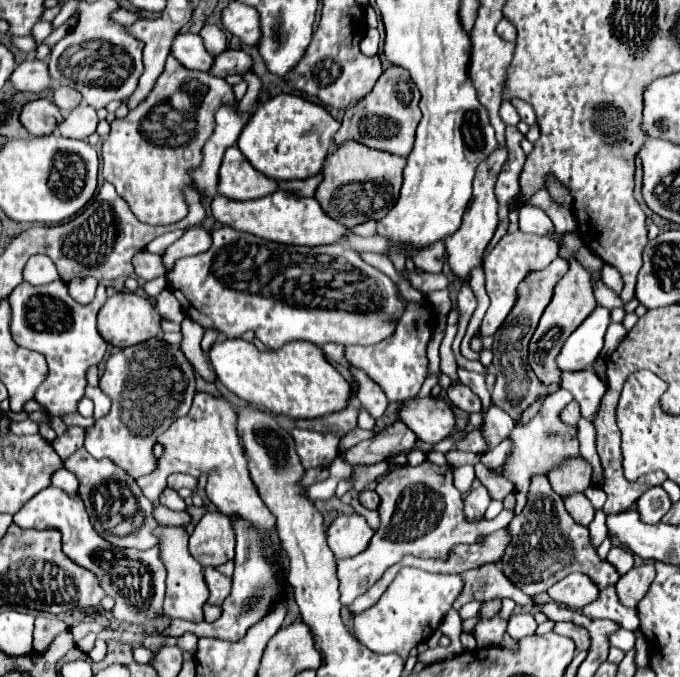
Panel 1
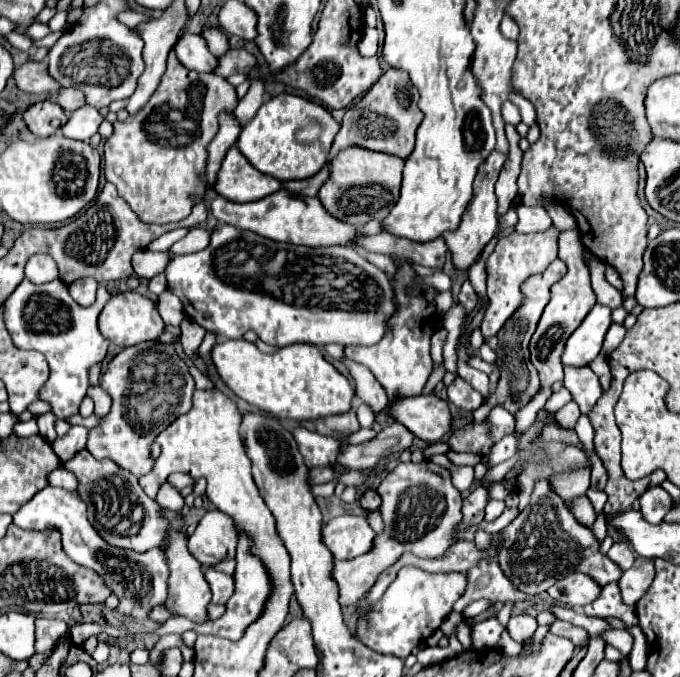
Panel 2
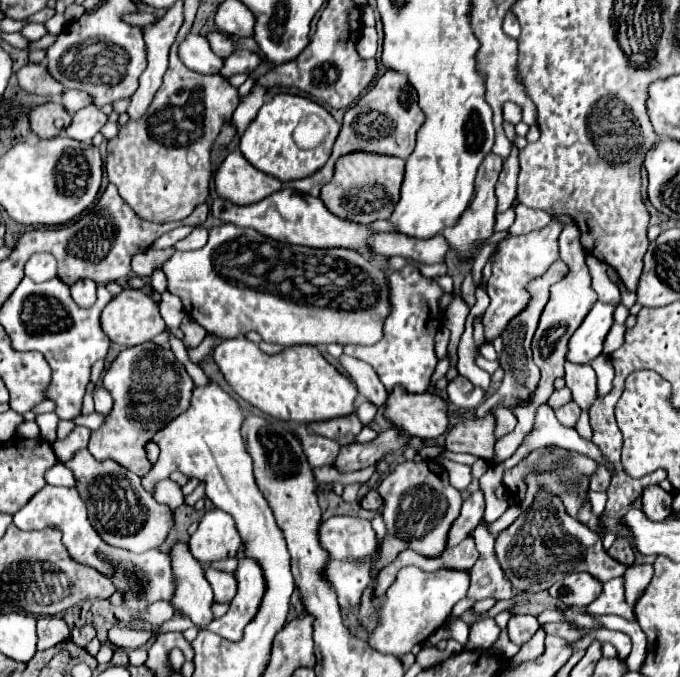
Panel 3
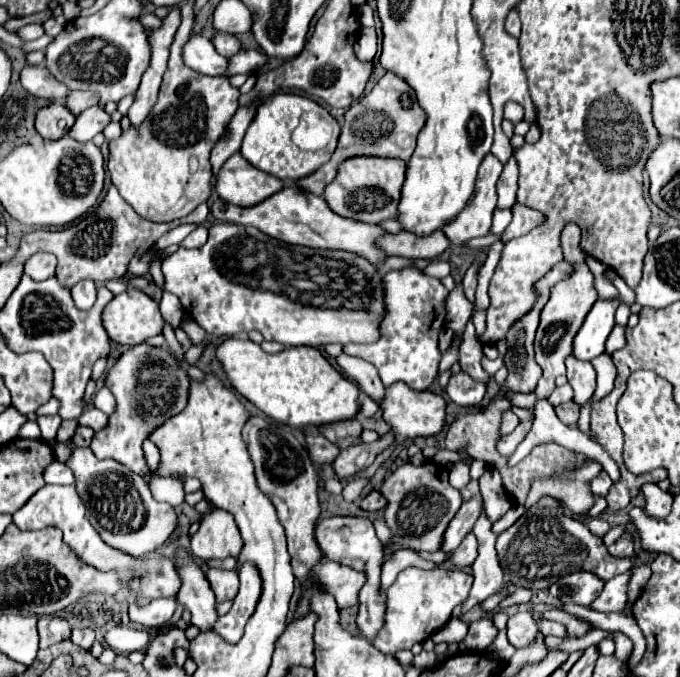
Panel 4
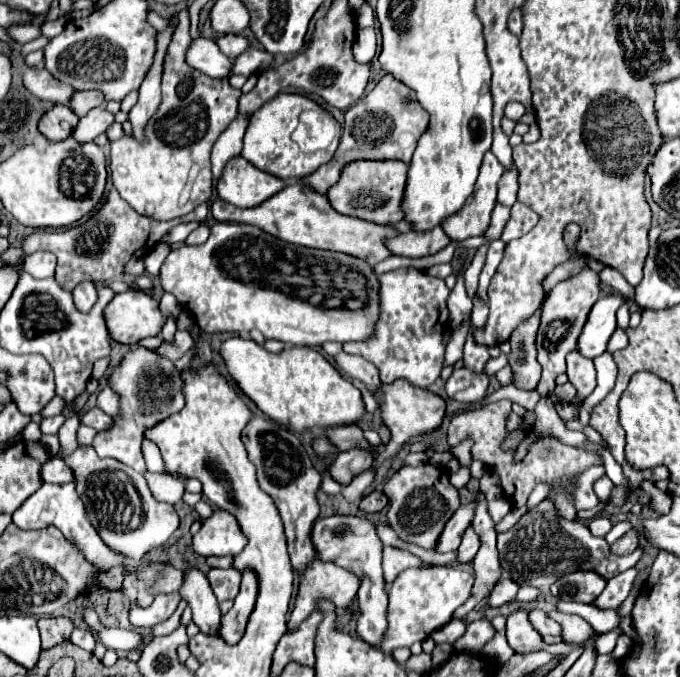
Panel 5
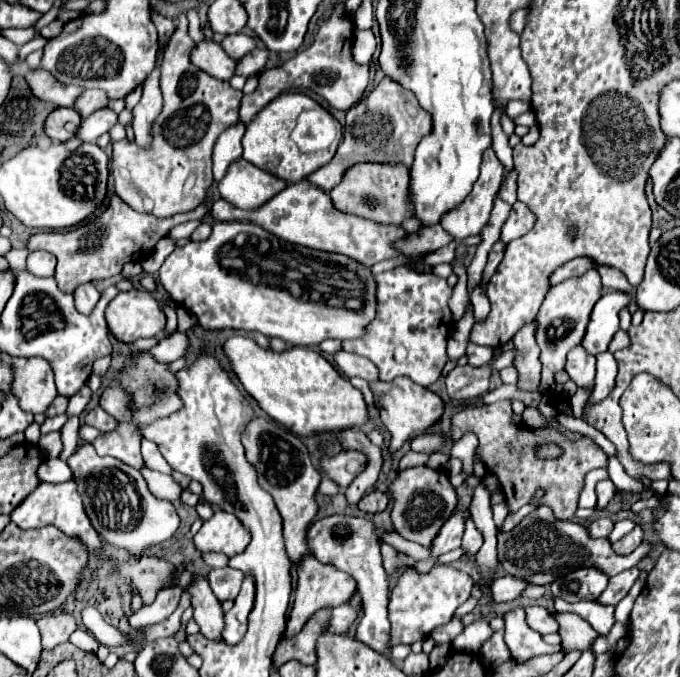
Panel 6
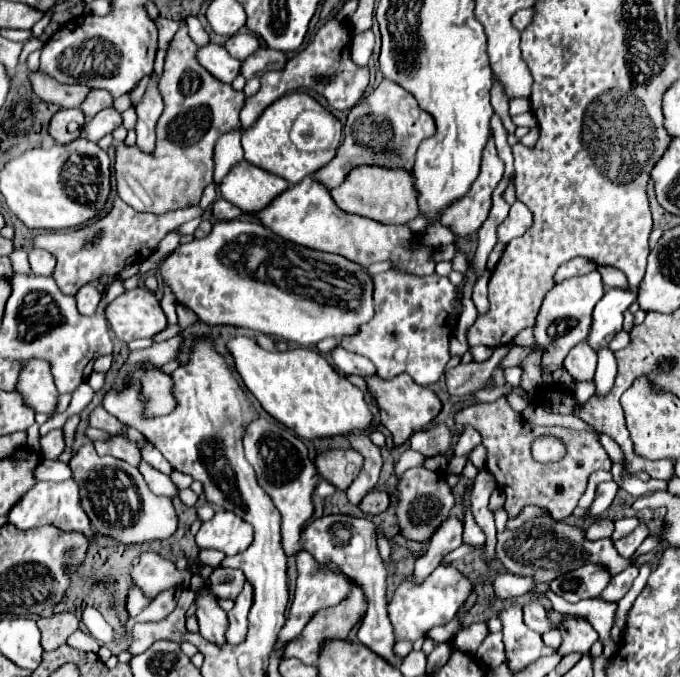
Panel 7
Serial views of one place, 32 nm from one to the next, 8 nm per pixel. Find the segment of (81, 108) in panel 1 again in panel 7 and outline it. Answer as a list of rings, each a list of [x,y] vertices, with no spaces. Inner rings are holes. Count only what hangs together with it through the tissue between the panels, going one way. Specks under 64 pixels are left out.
[[[106,108],[104,112],[98,112],[94,118],[88,120],[88,128],[84,128],[84,136],[82,138],[98,142],[102,136],[110,134],[120,124],[122,124],[120,114],[114,108]]]

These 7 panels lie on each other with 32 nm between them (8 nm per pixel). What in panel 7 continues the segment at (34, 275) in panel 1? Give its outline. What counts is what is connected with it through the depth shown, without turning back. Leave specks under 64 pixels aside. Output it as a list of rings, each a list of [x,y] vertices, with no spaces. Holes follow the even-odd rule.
[[[30,250],[28,262],[30,262],[32,274],[36,276],[52,276],[56,266],[56,258],[46,250]]]

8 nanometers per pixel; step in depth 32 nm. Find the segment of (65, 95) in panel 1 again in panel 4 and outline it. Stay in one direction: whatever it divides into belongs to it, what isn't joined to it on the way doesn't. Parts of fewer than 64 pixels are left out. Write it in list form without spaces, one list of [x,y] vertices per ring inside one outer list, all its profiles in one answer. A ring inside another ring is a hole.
[[[72,90],[72,92],[68,92],[68,96],[64,100],[64,106],[68,106],[68,110],[76,116],[82,110],[94,106],[96,102],[98,102],[98,96],[94,92],[78,92],[78,90]]]

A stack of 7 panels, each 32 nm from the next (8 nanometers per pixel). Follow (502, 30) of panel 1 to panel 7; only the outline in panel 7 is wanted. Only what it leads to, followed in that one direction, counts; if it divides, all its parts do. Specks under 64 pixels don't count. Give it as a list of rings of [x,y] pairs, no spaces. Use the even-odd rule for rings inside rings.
[[[528,8],[528,10],[518,10],[518,12],[512,16],[512,26],[514,26],[516,30],[520,30],[520,32],[522,32],[522,30],[530,24],[532,14],[534,14],[534,10],[532,10],[532,8]]]

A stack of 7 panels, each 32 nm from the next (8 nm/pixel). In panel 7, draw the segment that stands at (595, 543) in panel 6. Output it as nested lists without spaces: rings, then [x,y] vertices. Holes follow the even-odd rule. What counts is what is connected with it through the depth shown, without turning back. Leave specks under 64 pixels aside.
[[[544,510],[544,516],[540,516],[538,522],[522,524],[522,528],[512,530],[512,532],[510,530],[500,532],[496,556],[502,562],[506,572],[516,574],[516,576],[530,576],[536,580],[536,584],[540,584],[540,582],[552,582],[552,578],[556,578],[564,572],[570,572],[572,568],[576,568],[576,564],[600,564],[600,566],[608,568],[610,576],[616,576],[624,568],[632,566],[638,556],[654,550],[656,546],[658,546],[658,538],[646,538],[634,556],[622,558],[614,550],[614,544],[610,538],[590,542],[582,528],[566,524],[566,522],[556,522],[550,516],[550,512]]]

